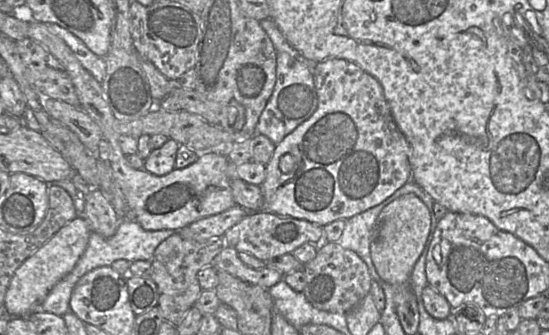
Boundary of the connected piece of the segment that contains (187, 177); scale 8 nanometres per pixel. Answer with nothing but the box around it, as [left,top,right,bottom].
[110,142,236,230]

